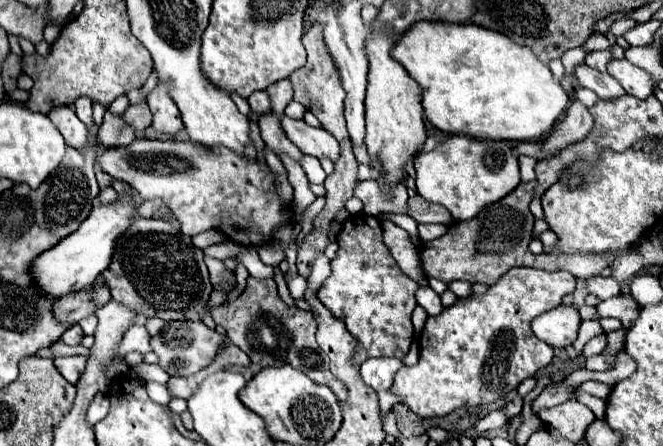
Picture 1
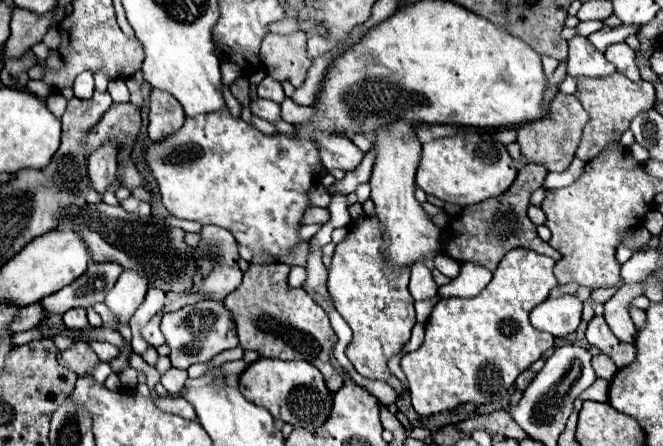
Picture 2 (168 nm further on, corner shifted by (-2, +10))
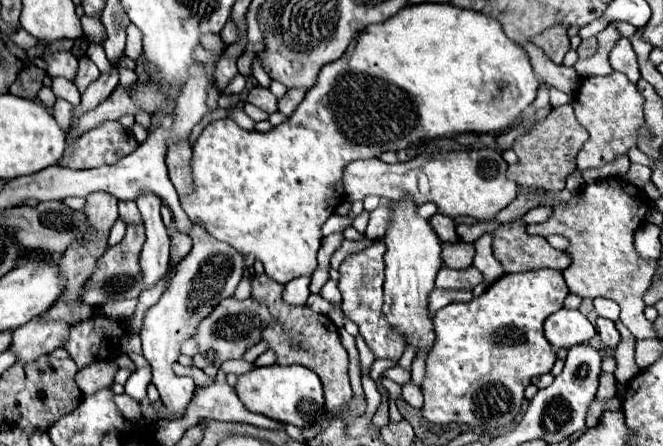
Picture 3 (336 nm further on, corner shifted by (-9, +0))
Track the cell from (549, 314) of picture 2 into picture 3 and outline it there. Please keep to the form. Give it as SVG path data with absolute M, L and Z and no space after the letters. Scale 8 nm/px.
M559 309L545 321L545 339L557 349L569 349L577 343L587 343L593 335L595 327L581 311Z

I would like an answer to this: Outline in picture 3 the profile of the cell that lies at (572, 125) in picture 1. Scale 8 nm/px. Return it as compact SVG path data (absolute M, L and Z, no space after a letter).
M571 105L555 107L545 121L537 121L525 135L517 137L513 143L513 151L519 157L517 165L509 165L507 177L513 179L521 189L541 187L547 191L565 189L567 177L577 169L575 157L581 145L587 141L587 129L575 119L575 111Z

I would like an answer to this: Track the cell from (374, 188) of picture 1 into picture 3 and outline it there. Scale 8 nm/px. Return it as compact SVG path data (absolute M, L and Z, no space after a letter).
M437 213L437 215L433 215L429 221L431 221L435 233L441 237L443 243L457 243L457 241L459 241L459 237L457 237L457 233L455 233L455 223L453 223L451 217L445 217L445 215Z

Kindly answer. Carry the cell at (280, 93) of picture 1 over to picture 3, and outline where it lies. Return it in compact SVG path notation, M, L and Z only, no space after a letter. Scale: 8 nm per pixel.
M255 87L249 91L249 103L257 105L259 109L263 109L267 113L275 113L279 109L277 97L269 89L263 89L263 87Z

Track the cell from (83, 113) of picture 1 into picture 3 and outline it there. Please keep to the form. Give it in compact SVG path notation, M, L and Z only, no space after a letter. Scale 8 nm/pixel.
M83 55L83 57L79 57L79 71L77 71L77 77L75 77L73 83L77 85L79 93L83 93L85 87L89 87L99 75L101 75L101 73L99 73L97 65L95 65L87 55Z

